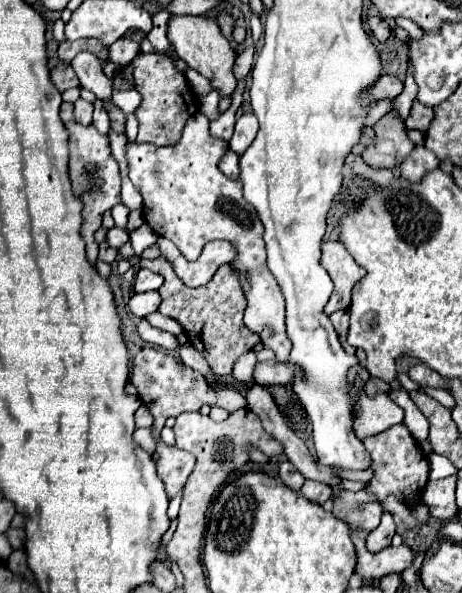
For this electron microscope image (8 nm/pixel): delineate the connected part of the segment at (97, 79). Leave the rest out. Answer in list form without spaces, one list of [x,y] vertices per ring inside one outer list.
[[[89,51],[77,53],[75,59],[71,61],[71,67],[77,73],[83,89],[93,91],[99,99],[111,99],[113,79],[103,73],[99,59],[93,53],[89,53]]]

